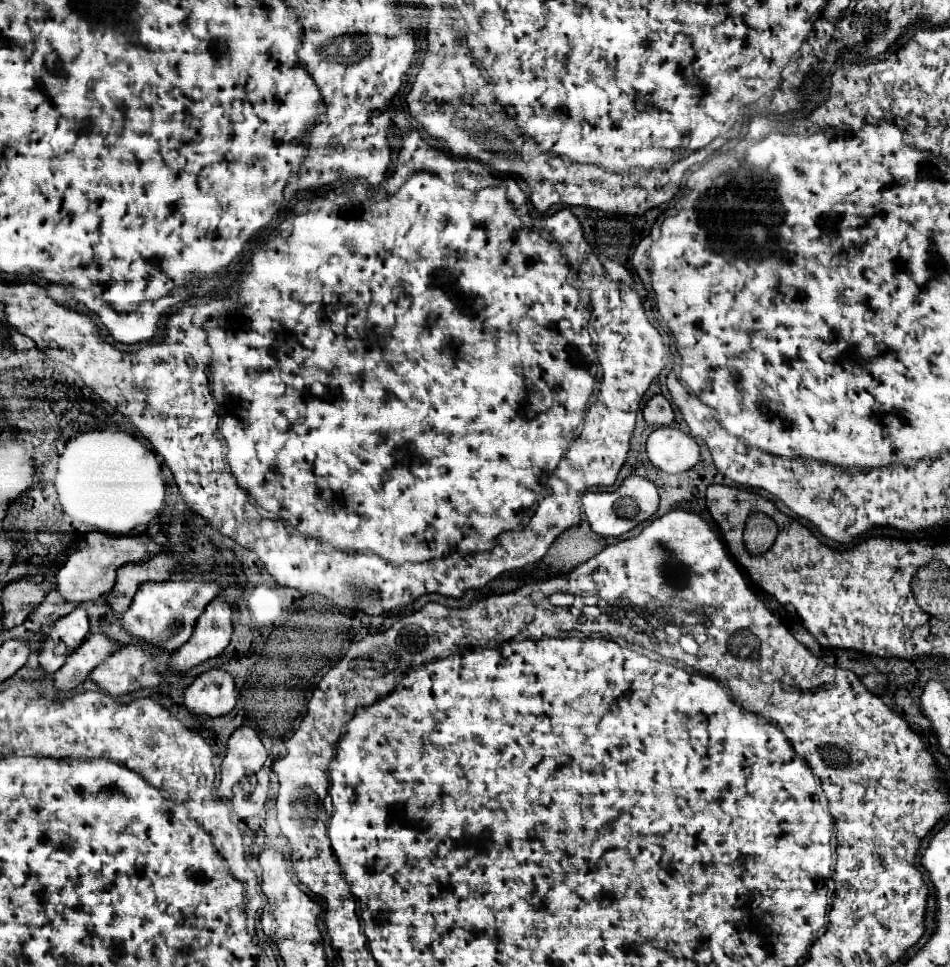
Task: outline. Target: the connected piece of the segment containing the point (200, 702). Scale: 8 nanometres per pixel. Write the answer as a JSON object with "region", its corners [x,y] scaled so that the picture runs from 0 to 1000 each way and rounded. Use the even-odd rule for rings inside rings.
{"region":[[[221,693],[211,697],[202,709],[196,711],[194,730],[204,738],[236,740],[244,736],[248,728],[246,701],[236,693]]]}

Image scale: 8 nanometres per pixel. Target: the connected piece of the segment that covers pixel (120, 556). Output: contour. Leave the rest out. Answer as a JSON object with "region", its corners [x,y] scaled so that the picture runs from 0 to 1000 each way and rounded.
{"region":[[[95,550],[91,552],[91,558],[82,563],[82,567],[69,577],[69,581],[59,589],[59,610],[69,618],[72,623],[86,625],[93,620],[101,620],[103,616],[112,614],[118,610],[120,600],[122,600],[122,589],[131,583],[141,583],[141,581],[154,581],[162,573],[166,573],[171,565],[162,563],[158,556],[145,556],[145,554],[126,554],[118,556],[107,550]]]}

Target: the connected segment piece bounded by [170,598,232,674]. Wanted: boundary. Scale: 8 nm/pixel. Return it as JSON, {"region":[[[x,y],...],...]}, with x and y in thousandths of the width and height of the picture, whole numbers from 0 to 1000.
{"region":[[[225,618],[208,639],[204,656],[179,680],[179,693],[196,697],[200,691],[236,674],[244,658],[244,629]]]}

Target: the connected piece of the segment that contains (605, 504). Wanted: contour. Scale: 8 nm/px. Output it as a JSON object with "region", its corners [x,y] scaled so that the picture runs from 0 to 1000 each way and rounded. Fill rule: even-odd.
{"region":[[[661,492],[651,507],[646,509],[619,509],[613,515],[613,523],[615,529],[619,534],[619,540],[623,544],[623,548],[627,552],[632,552],[634,556],[651,556],[659,550],[663,550],[665,546],[669,546],[672,542],[680,540],[691,527],[693,527],[693,505],[688,503],[688,498],[674,494],[674,492]]]}

